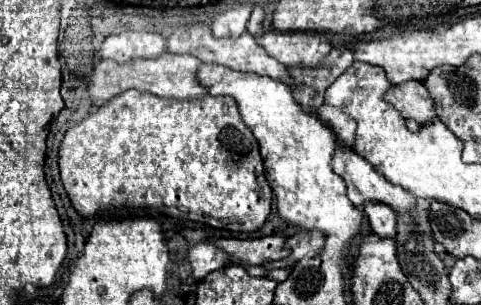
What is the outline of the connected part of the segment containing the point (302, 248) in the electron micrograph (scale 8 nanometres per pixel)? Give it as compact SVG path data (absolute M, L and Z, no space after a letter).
M299 231L295 233L293 237L289 237L287 245L291 249L291 255L285 257L285 259L279 259L279 261L271 261L271 263L265 263L263 267L267 269L279 269L279 267L293 267L299 259L303 257L313 257L321 251L325 243L325 233L321 231Z

